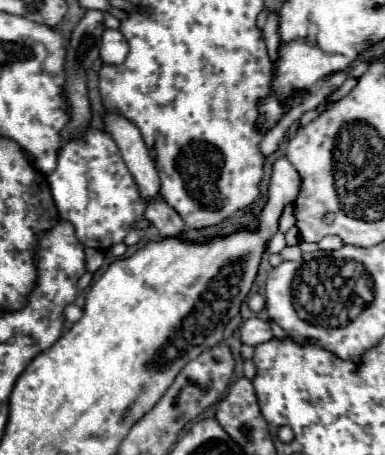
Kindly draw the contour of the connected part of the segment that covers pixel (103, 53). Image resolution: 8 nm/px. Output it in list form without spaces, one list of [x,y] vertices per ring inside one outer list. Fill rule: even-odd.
[[[106,28],[102,34],[102,46],[100,46],[100,58],[104,64],[122,64],[126,58],[128,44],[124,36],[118,30]]]

